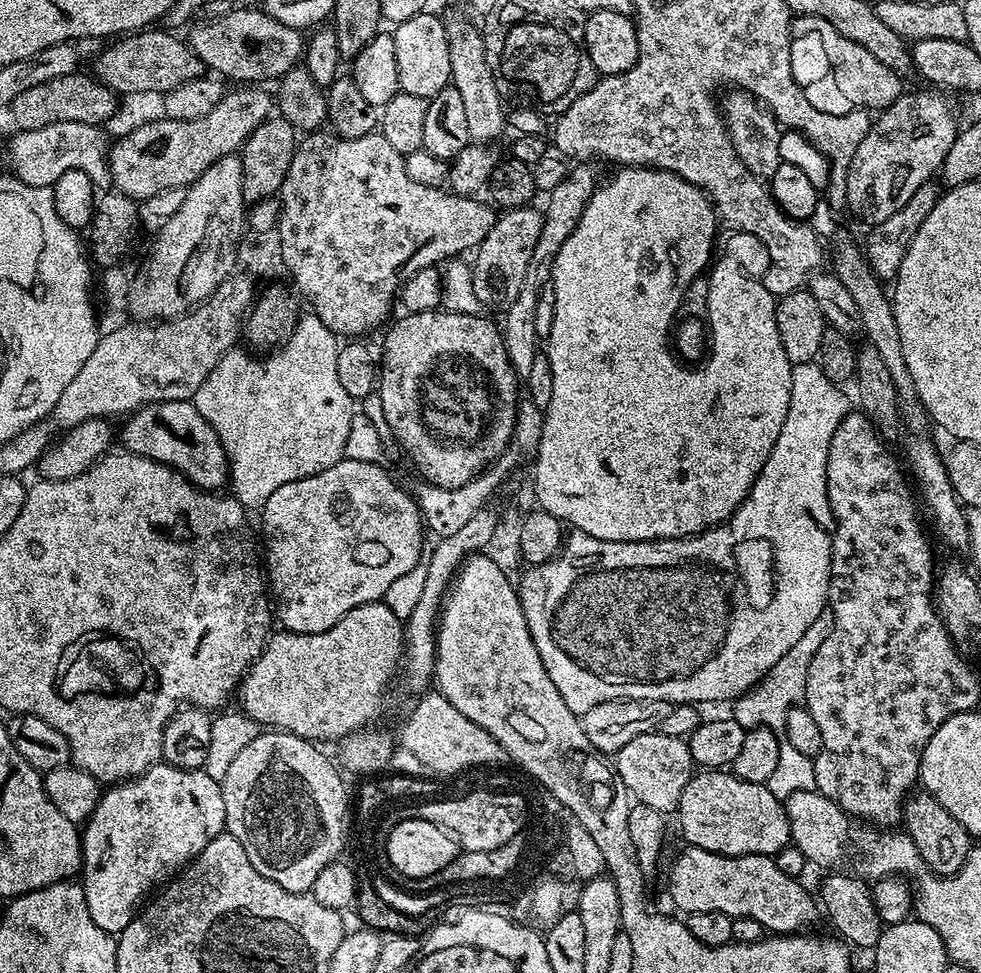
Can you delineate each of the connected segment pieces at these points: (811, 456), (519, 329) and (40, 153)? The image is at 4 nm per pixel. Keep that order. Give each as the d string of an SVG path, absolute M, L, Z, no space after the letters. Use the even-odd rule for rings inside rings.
M802 362L801 364L792 365L792 377L790 378L790 406L786 410L786 422L782 422L782 430L778 434L778 442L774 442L774 450L770 450L770 458L766 458L766 462L762 466L760 476L752 483L752 488L748 492L741 504L736 507L736 513L724 523L716 525L714 528L707 528L704 532L697 532L694 536L684 536L680 540L623 540L622 542L610 542L602 538L594 538L585 532L573 531L563 541L562 551L555 558L546 561L544 564L533 564L527 570L521 580L518 580L518 591L520 593L520 605L526 614L526 622L530 630L530 638L534 638L534 646L538 646L538 654L542 658L542 666L546 666L546 674L550 674L550 682L554 682L554 686L558 686L558 694L562 694L562 702L566 702L566 706L570 706L570 710L577 714L588 712L595 704L602 702L610 702L611 700L637 700L638 698L654 698L655 700L666 700L669 704L675 706L677 704L694 704L697 706L705 706L704 704L712 704L715 700L725 700L731 702L737 696L748 692L756 685L762 677L770 670L770 666L774 666L774 662L778 662L778 658L782 658L782 654L786 654L786 650L790 650L790 646L795 646L798 638L802 638L802 634L806 634L807 628L814 622L814 618L818 618L818 614L822 614L826 610L828 602L828 579L830 578L830 562L832 561L832 534L834 527L834 517L830 510L830 502L828 501L828 486L826 484L826 458L830 450L830 438L834 438L834 430L838 430L838 426L842 422L842 418L846 418L850 411L848 405L848 396L844 393L845 389L841 385L836 384L830 378L826 378L826 374L822 374L822 370L815 362Z
M580 162L569 169L567 178L547 193L546 210L543 213L543 226L541 237L534 246L533 257L530 258L529 269L526 270L525 281L521 290L518 292L514 302L508 304L505 309L504 324L502 320L502 331L504 334L504 345L507 350L507 357L510 358L511 366L515 369L517 377L526 378L530 374L531 363L534 362L536 355L539 355L540 337L537 334L535 325L535 311L538 308L538 298L541 296L542 286L548 284L552 277L552 266L554 258L557 257L558 251L561 250L562 244L570 238L570 234L577 228L581 220L585 207L588 205L590 198L596 191L600 177L590 162Z
M54 122L38 130L20 130L8 144L7 171L35 188L51 188L66 170L82 170L97 189L109 187L108 154L110 139L103 127L86 122Z

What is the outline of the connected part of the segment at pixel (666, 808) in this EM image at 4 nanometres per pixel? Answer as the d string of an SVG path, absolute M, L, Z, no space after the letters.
M659 730L643 732L630 738L630 742L626 742L626 746L614 754L614 763L631 799L665 814L675 813L679 809L682 790L686 790L686 782L690 782L694 775L687 739L671 737Z

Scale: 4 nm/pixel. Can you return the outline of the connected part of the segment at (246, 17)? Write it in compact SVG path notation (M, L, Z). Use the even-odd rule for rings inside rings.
M233 7L231 12L222 14L222 18L204 20L192 33L187 33L188 44L203 62L205 69L229 81L276 82L301 63L306 43L301 29L282 26L282 22L270 18L259 7L256 8Z

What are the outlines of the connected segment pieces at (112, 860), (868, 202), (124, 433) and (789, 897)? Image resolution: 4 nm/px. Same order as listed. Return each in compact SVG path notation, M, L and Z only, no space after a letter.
M161 762L132 780L101 791L98 806L82 825L82 883L90 918L107 932L119 934L126 930L145 903L144 895L151 888L167 885L177 873L187 868L214 837L225 831L225 822L226 802L222 802L220 781L210 778L210 774L199 768L182 770Z
M905 91L873 119L871 130L854 150L846 178L846 208L868 226L897 214L923 183L931 181L954 142L958 123L951 106L939 91L928 91L932 92Z
M179 400L178 402L158 402L157 404L144 404L136 409L123 421L124 429L119 429L118 440L120 440L125 449L139 456L150 458L159 464L165 464L176 469L198 488L205 490L220 490L220 488L229 483L230 473L228 471L228 455L210 422L198 414L195 403L192 400Z
M691 846L681 847L677 854L672 869L668 872L668 892L672 900L681 908L684 914L701 912L702 910L718 910L730 917L745 916L754 918L754 922L763 924L765 929L772 934L800 934L816 920L818 904L806 889L800 885L801 881L790 874L782 874L778 870L775 859L770 856L746 854L745 856L727 856L714 854L710 850L702 850Z

